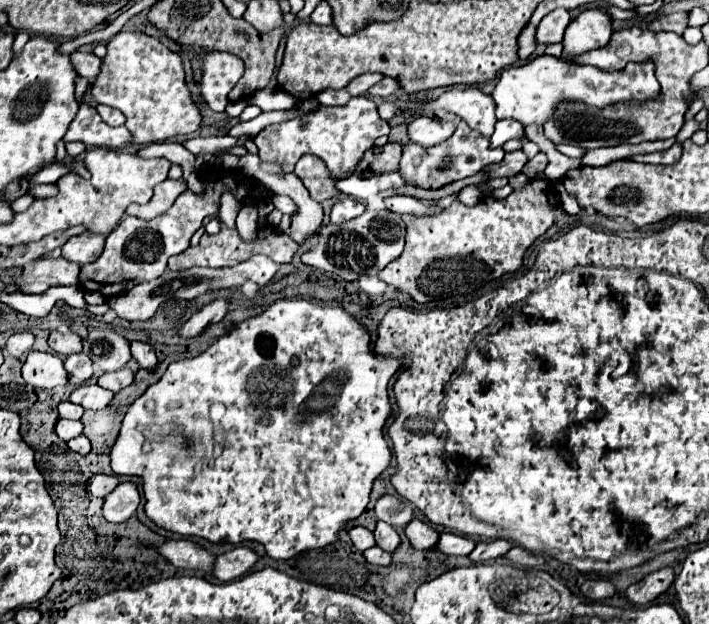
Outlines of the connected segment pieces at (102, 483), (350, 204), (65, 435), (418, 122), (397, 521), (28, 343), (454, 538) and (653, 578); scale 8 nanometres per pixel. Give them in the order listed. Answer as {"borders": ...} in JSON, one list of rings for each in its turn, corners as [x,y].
{"borders":[[[[96,475],[90,483],[90,493],[94,497],[106,497],[118,485],[116,475]]],[[[342,199],[342,201],[334,203],[332,213],[330,213],[330,221],[332,223],[348,221],[348,219],[354,219],[354,217],[362,215],[364,211],[366,211],[366,207],[360,201],[356,201],[356,199]]],[[[58,419],[58,423],[56,423],[56,435],[58,435],[62,441],[70,441],[70,439],[82,435],[82,421]]],[[[420,115],[408,123],[410,141],[414,141],[422,147],[438,145],[440,141],[446,141],[452,133],[454,133],[454,123],[434,119],[428,115]]],[[[384,495],[384,497],[380,497],[376,501],[374,513],[376,513],[376,517],[380,521],[390,523],[392,527],[406,527],[414,519],[412,505],[406,503],[406,501],[402,501],[402,499],[390,497],[390,495]]],[[[14,333],[8,341],[6,341],[6,351],[12,357],[22,357],[32,349],[34,343],[34,335],[32,333]]],[[[442,533],[436,549],[440,549],[446,555],[468,555],[476,547],[476,541],[456,535],[456,533]]],[[[664,567],[664,569],[658,569],[654,573],[642,577],[638,583],[630,585],[626,591],[626,597],[634,605],[648,605],[658,595],[662,595],[672,583],[674,583],[674,569]]]]}

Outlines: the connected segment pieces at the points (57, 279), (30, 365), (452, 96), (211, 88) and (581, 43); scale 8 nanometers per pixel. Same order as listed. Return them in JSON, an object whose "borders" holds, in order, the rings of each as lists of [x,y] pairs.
{"borders":[[[[38,259],[28,271],[16,275],[12,283],[22,293],[42,293],[52,285],[78,285],[80,265],[66,259]]],[[[42,351],[28,353],[22,365],[22,377],[26,383],[44,389],[68,383],[62,359],[54,353],[42,353]]],[[[466,87],[466,89],[450,89],[442,93],[436,101],[424,103],[426,109],[438,109],[444,107],[464,119],[470,129],[482,133],[484,137],[490,137],[494,133],[494,101],[490,95],[484,95],[476,87]]],[[[208,53],[202,57],[204,61],[204,75],[202,75],[202,95],[208,107],[216,113],[222,113],[228,103],[228,93],[242,77],[244,65],[242,59],[230,53]]],[[[590,7],[568,25],[562,41],[564,53],[580,55],[590,49],[600,49],[608,45],[610,35],[612,35],[612,17],[606,13],[606,9]]]]}

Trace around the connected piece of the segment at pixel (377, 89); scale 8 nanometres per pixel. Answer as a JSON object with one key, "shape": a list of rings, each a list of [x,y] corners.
{"shape":[[[390,77],[382,79],[380,83],[376,83],[374,87],[368,89],[368,93],[374,95],[374,97],[388,97],[388,95],[392,95],[396,91],[398,91],[398,81],[396,79],[390,79]]]}

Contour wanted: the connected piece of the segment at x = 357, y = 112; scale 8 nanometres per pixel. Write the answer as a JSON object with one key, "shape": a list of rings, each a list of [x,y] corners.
{"shape":[[[360,95],[352,97],[342,107],[318,105],[316,111],[304,113],[278,125],[268,125],[258,133],[254,143],[258,147],[260,159],[278,163],[284,169],[284,173],[292,173],[296,161],[302,155],[314,155],[320,161],[324,161],[332,179],[342,179],[354,173],[356,165],[362,161],[362,155],[374,147],[374,139],[380,135],[388,135],[388,131],[388,123],[378,117],[376,103]]]}

